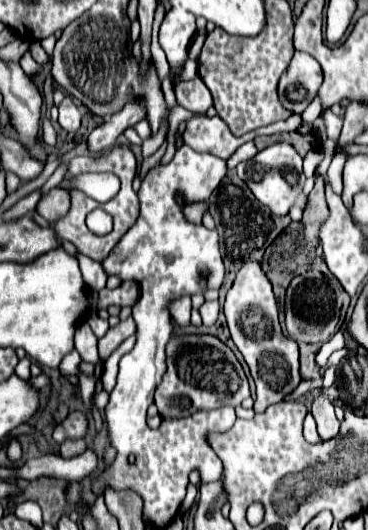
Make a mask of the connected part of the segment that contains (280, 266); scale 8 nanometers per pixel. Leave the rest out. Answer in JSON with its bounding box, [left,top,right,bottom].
[263,178,350,380]

